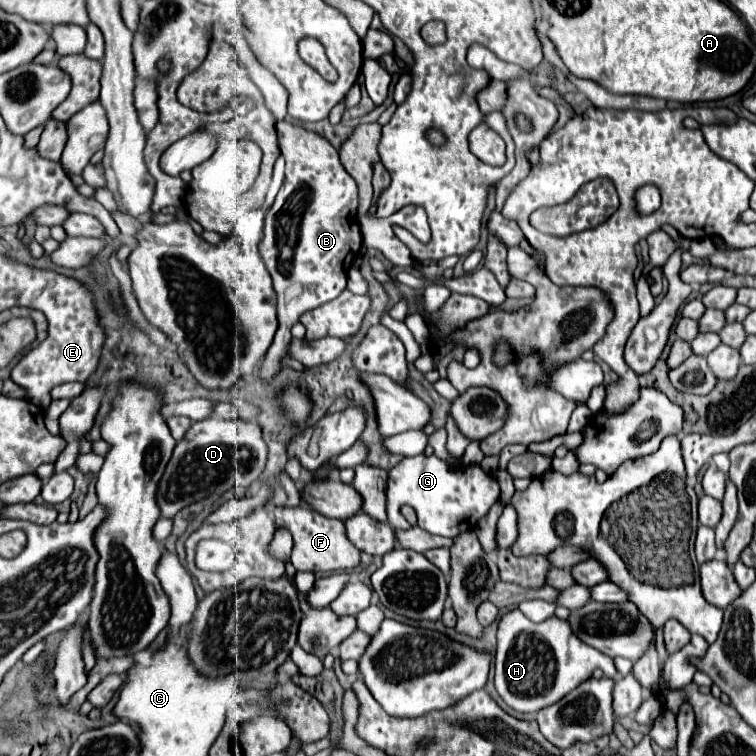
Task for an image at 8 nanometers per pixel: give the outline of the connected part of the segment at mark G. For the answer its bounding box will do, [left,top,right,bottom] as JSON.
[388,455,500,537]

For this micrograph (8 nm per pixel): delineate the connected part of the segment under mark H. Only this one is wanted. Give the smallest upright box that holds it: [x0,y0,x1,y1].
[494,609,618,713]

